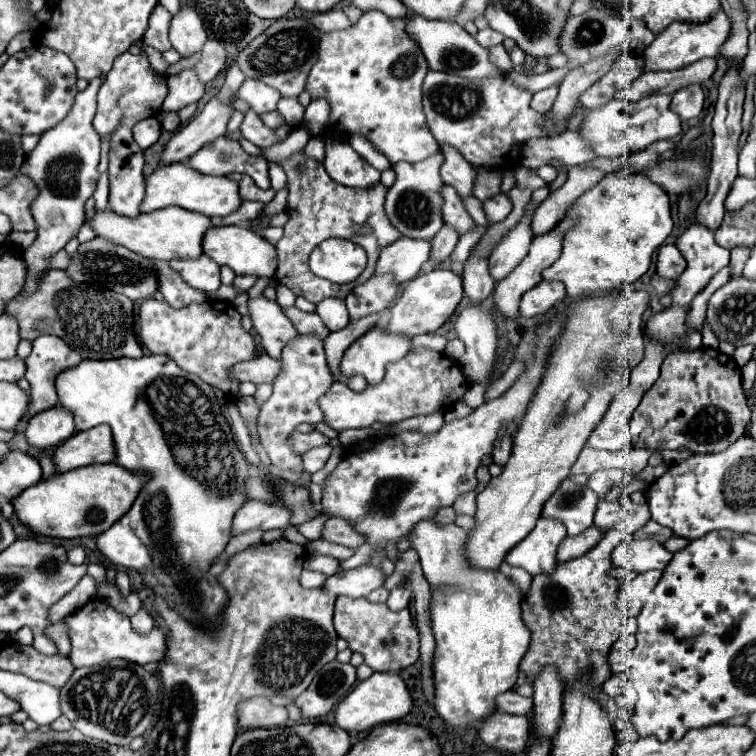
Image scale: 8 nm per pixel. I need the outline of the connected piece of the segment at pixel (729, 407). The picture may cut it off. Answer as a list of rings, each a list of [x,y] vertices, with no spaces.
[[[700,347],[696,351],[676,351],[670,353],[664,363],[658,381],[642,397],[642,403],[636,407],[630,433],[634,449],[690,449],[694,453],[720,453],[724,451],[750,423],[750,409],[746,405],[742,389],[742,373],[732,357],[726,359],[718,349]]]

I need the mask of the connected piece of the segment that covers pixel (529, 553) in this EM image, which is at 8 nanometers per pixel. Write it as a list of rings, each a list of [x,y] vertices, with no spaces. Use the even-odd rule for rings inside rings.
[[[540,517],[534,531],[506,555],[506,563],[528,571],[532,577],[552,575],[558,565],[558,547],[566,535],[566,527],[560,521]]]

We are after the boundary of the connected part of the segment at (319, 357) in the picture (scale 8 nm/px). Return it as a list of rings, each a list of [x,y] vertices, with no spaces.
[[[298,333],[282,349],[282,355],[280,355],[282,369],[278,377],[274,379],[274,393],[260,407],[260,415],[258,415],[260,443],[266,449],[272,465],[286,473],[298,473],[298,475],[306,473],[302,467],[302,457],[292,449],[292,435],[296,433],[296,425],[304,421],[308,423],[324,421],[324,413],[318,405],[318,399],[328,393],[334,381],[326,365],[322,343],[324,343],[322,337],[318,337],[316,333]]]

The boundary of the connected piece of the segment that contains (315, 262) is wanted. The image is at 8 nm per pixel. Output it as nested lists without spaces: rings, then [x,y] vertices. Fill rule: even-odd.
[[[330,238],[310,254],[309,267],[318,277],[346,284],[359,277],[367,265],[364,249],[350,240]]]

